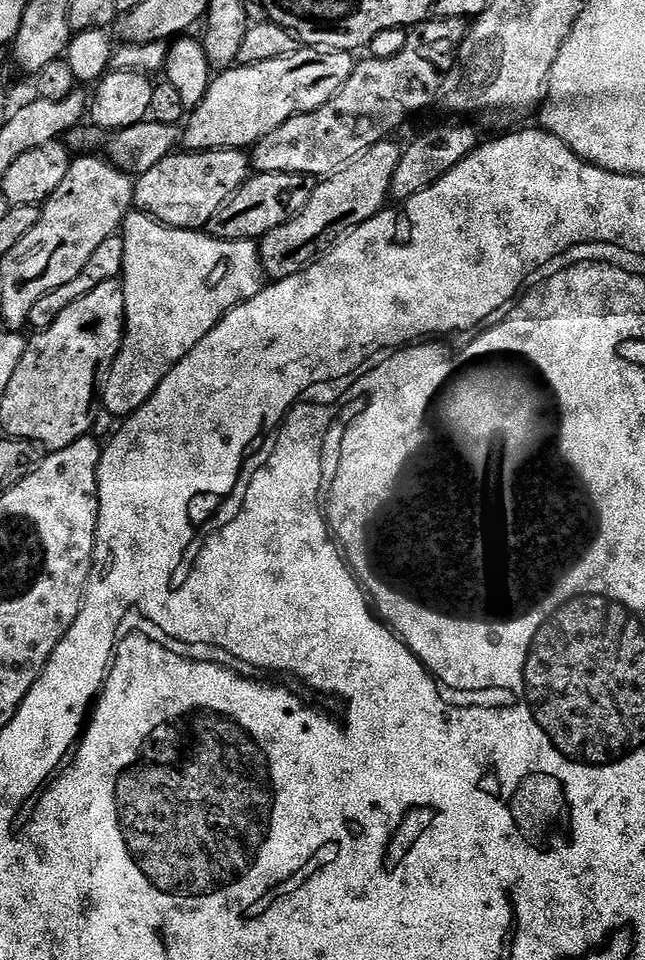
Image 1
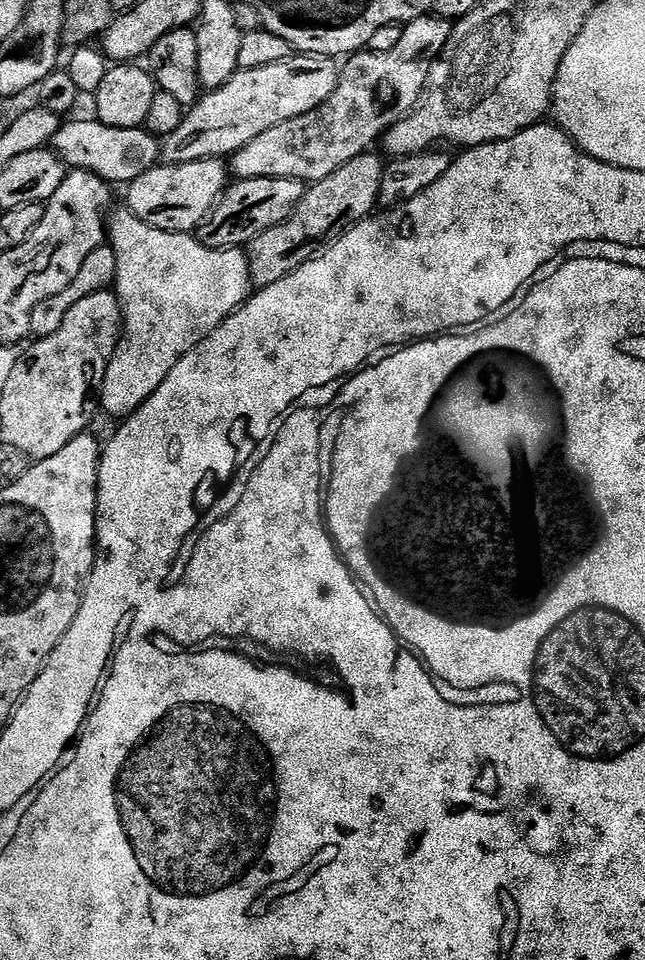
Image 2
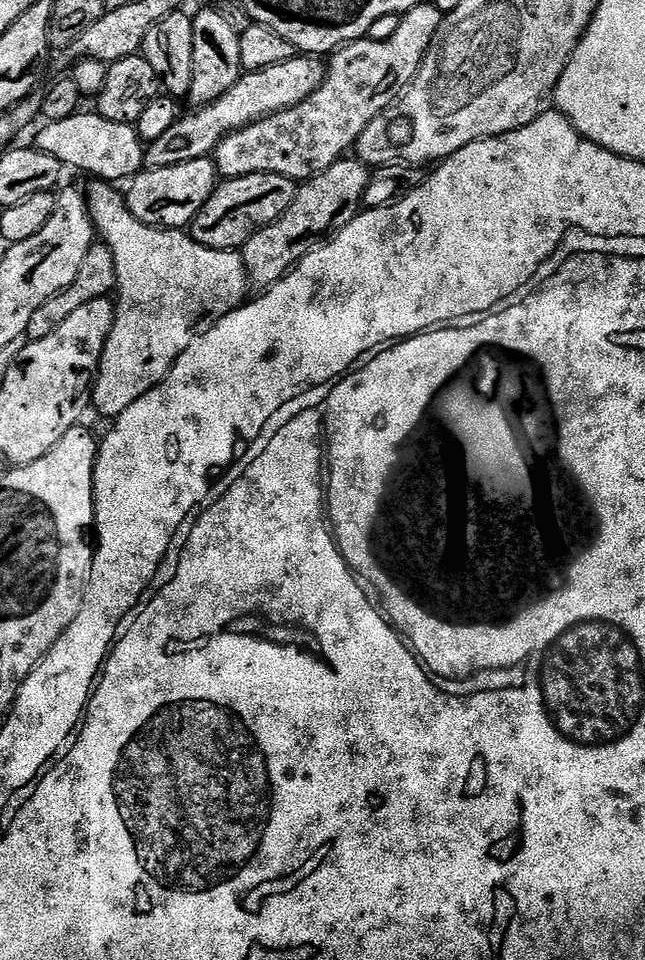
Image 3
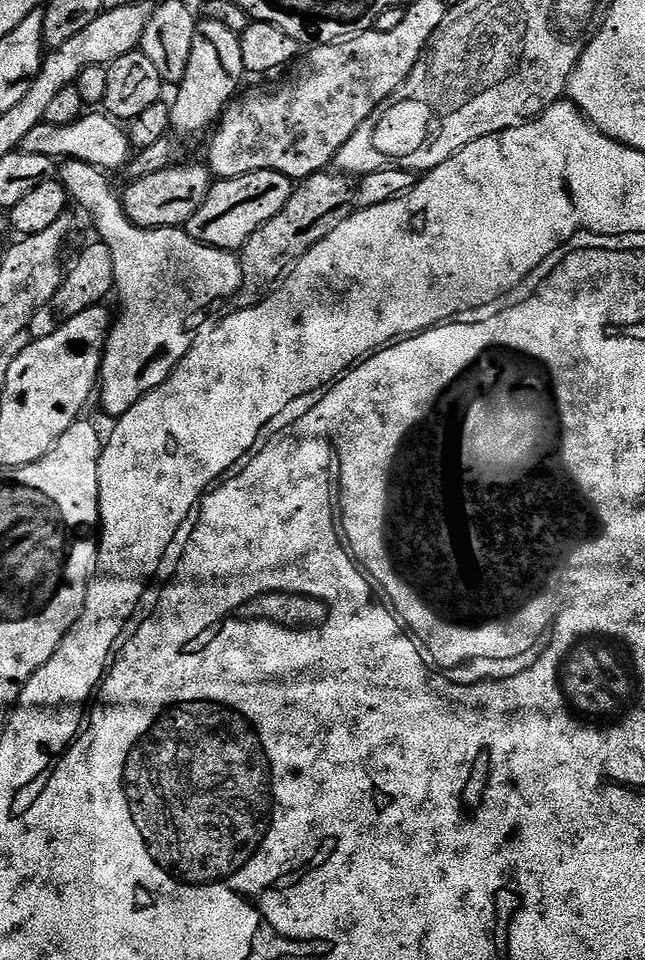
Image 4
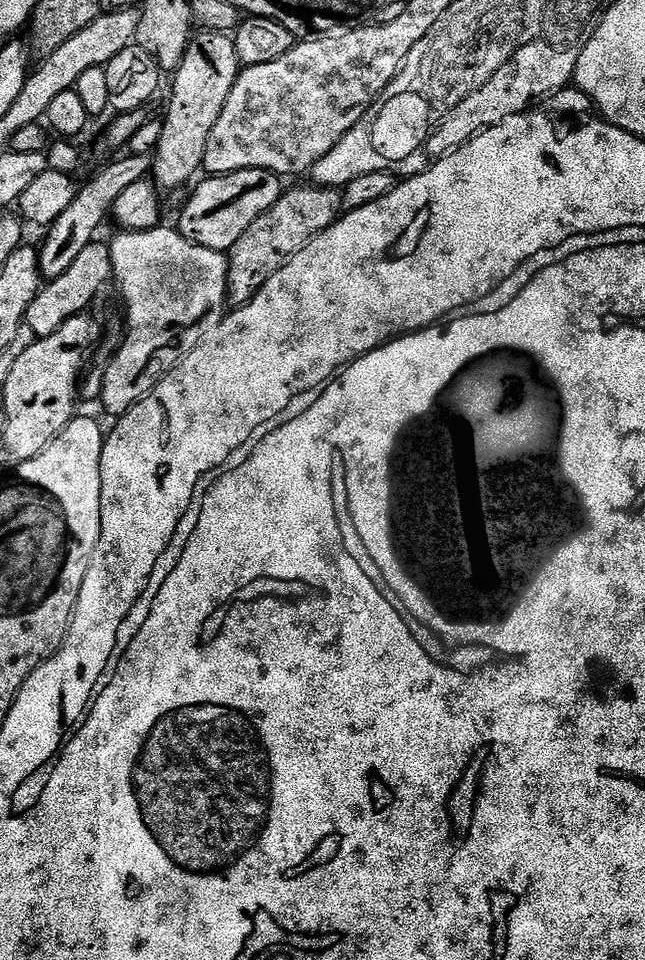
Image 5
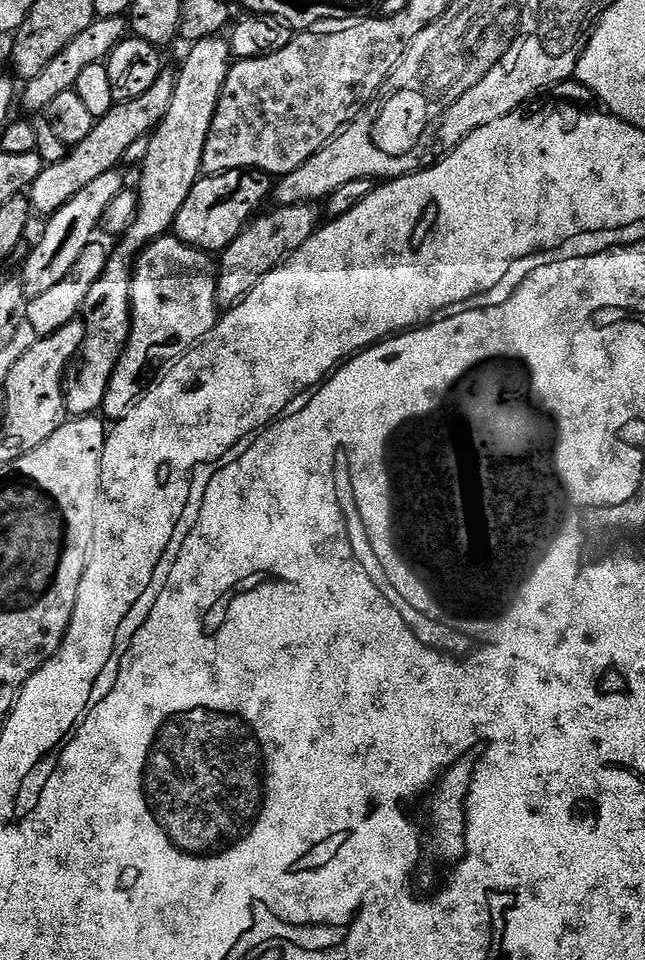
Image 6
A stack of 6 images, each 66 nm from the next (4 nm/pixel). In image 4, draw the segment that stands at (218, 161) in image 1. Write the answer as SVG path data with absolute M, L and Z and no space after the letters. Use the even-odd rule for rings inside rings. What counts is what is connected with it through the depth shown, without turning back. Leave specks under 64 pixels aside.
M177 163L175 166L162 170L158 174L150 174L146 178L138 178L129 183L128 189L123 189L124 213L140 228L179 228L187 225L188 219L194 214L204 201L210 187L210 173L203 163L184 164Z

